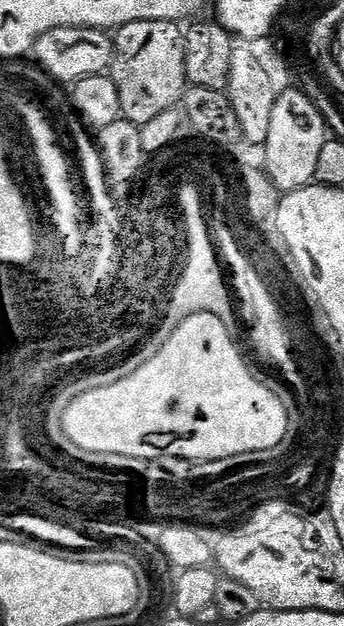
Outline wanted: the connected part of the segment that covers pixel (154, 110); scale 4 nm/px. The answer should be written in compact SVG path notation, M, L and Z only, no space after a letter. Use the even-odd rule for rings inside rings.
M174 21L126 23L115 34L110 76L118 87L123 120L143 126L181 104L188 85L184 34Z

